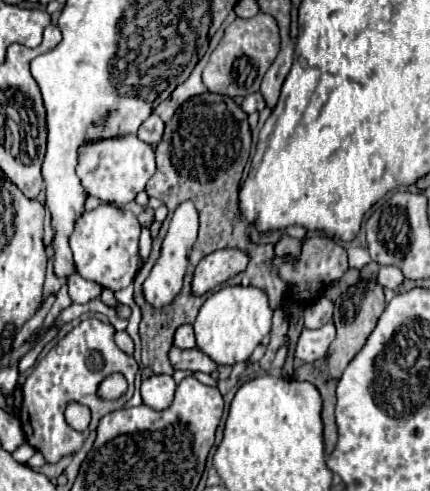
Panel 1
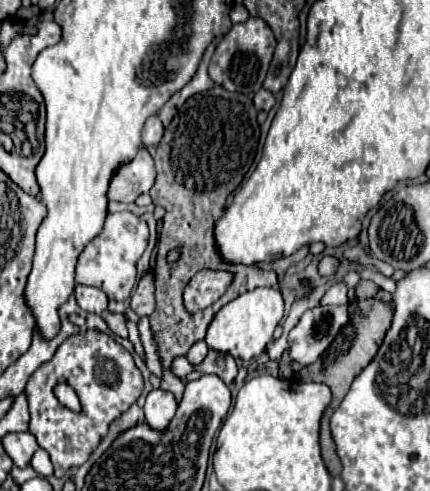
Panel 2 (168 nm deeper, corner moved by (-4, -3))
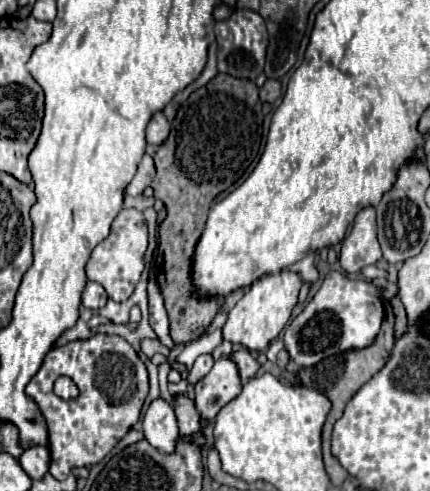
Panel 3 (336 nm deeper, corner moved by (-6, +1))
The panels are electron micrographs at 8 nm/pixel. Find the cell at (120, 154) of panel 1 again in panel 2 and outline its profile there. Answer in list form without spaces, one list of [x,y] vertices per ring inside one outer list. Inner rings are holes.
[[[140,148],[132,162],[126,162],[116,170],[108,186],[108,198],[116,202],[134,202],[140,194],[148,192],[156,180],[152,156],[146,148]]]

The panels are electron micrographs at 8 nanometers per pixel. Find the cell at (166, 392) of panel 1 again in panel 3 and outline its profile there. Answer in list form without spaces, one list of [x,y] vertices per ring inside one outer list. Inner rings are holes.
[[[158,398],[150,404],[144,422],[142,422],[144,438],[156,448],[162,450],[162,454],[172,454],[174,446],[178,444],[178,424],[174,408]]]

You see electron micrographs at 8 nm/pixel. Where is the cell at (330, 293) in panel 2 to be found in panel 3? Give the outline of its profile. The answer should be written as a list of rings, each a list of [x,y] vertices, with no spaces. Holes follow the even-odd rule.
[[[368,206],[356,214],[352,232],[342,242],[340,264],[344,272],[352,274],[368,264],[376,264],[380,258],[382,250],[376,238],[376,210]]]

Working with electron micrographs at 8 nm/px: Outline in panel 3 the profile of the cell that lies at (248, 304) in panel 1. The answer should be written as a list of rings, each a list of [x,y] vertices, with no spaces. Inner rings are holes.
[[[282,270],[278,274],[270,274],[254,282],[250,290],[230,310],[228,320],[224,324],[224,340],[230,340],[232,344],[242,344],[248,350],[264,350],[290,320],[290,314],[298,302],[300,286],[302,278],[290,270]]]

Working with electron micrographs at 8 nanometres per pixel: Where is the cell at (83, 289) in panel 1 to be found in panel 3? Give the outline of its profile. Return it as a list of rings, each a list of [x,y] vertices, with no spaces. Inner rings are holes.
[[[88,282],[88,284],[86,284],[86,290],[84,290],[84,294],[82,294],[82,304],[84,304],[86,308],[90,308],[90,310],[98,310],[98,308],[102,308],[106,302],[108,302],[106,290],[104,290],[100,284],[96,284],[96,282]]]

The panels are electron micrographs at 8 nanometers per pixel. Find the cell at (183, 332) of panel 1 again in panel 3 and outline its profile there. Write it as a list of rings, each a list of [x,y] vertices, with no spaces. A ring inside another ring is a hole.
[[[204,354],[204,356],[200,356],[196,362],[194,362],[194,366],[192,366],[192,370],[188,372],[188,378],[186,378],[186,382],[188,384],[198,384],[208,372],[210,372],[210,368],[212,368],[212,364],[214,364],[214,360],[212,360],[212,356],[210,354]]]

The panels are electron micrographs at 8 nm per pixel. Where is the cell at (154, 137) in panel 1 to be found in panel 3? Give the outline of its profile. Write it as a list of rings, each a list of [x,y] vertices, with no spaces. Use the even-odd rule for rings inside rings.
[[[156,112],[146,128],[146,140],[148,140],[148,144],[158,146],[168,138],[168,132],[170,132],[170,122],[166,120],[166,116],[162,112]]]

